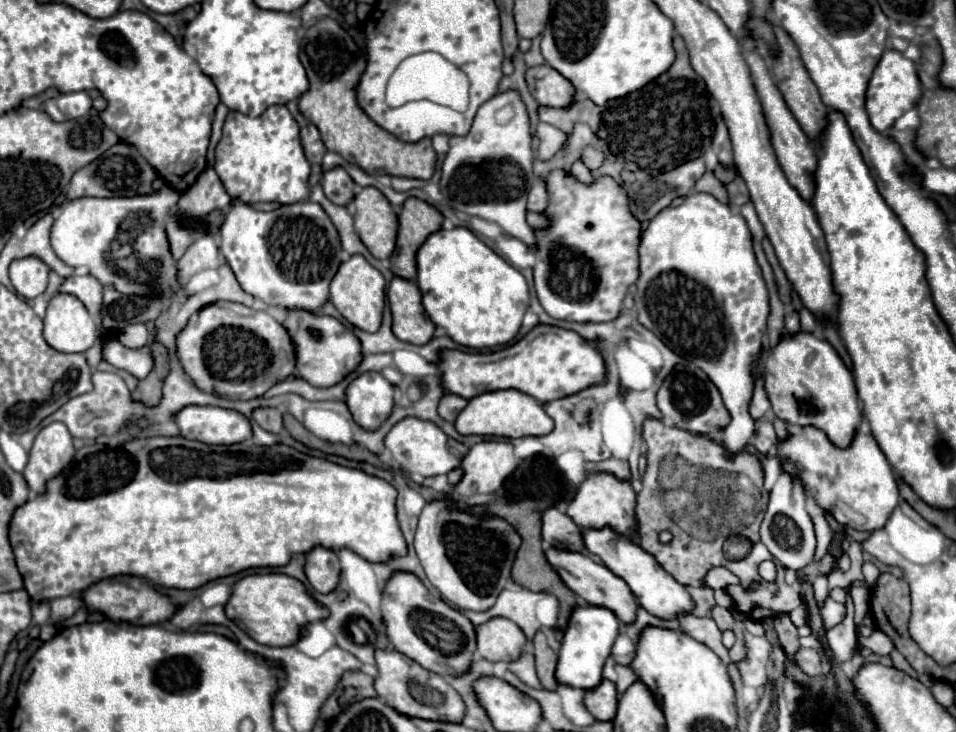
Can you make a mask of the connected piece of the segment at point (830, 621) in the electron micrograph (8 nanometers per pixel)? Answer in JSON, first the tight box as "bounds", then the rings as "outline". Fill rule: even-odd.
{"bounds":[821,596,845,630],"outline":[[[829,596],[829,598],[823,602],[823,606],[821,606],[821,616],[823,616],[825,628],[829,630],[829,628],[833,628],[833,626],[837,626],[837,624],[843,622],[843,618],[845,618],[845,606],[839,604],[839,602],[835,602],[835,600]]]}

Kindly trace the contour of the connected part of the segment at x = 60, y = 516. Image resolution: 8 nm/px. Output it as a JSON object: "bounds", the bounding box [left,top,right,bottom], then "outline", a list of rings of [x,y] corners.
{"bounds":[9,436,407,600],"outline":[[[181,436],[173,438],[133,438],[131,442],[125,442],[121,446],[107,446],[107,444],[89,444],[75,452],[73,462],[63,468],[61,474],[47,480],[45,492],[37,494],[35,498],[29,498],[25,504],[21,504],[9,522],[9,542],[17,560],[17,568],[21,572],[25,590],[29,592],[31,600],[53,600],[59,596],[73,596],[89,588],[101,578],[113,578],[113,576],[139,576],[155,586],[163,588],[185,588],[193,590],[199,588],[211,580],[237,574],[247,568],[265,568],[265,566],[285,566],[295,552],[309,552],[315,546],[323,546],[329,550],[349,548],[363,556],[369,562],[385,562],[391,556],[405,556],[407,544],[403,540],[401,528],[395,518],[395,498],[397,492],[391,484],[387,484],[381,478],[369,476],[357,468],[345,468],[339,464],[333,464],[323,458],[313,458],[307,454],[301,454],[289,446],[275,444],[267,448],[257,446],[243,446],[243,444],[231,444],[231,446],[209,446],[195,440],[185,440]]]}

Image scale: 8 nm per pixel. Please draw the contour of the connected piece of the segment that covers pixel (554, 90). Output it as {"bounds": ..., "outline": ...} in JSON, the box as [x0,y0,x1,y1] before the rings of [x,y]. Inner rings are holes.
{"bounds":[525,64,573,108],"outline":[[[543,64],[543,66],[531,66],[525,74],[527,86],[531,96],[541,106],[553,106],[553,108],[565,108],[573,96],[573,86],[567,78],[563,78],[555,68]]]}

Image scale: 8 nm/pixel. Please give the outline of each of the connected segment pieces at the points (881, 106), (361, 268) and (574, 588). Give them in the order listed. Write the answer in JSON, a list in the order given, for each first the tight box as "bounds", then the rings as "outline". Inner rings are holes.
[{"bounds":[865,50,921,134],"outline":[[[885,50],[873,70],[873,76],[867,86],[867,96],[865,96],[865,108],[871,126],[881,134],[887,132],[899,116],[903,116],[907,110],[911,110],[917,104],[919,96],[921,96],[921,86],[915,72],[915,64],[897,50]]]},{"bounds":[329,254,385,332],"outline":[[[355,254],[343,262],[331,280],[329,300],[341,312],[341,316],[355,328],[365,332],[377,332],[381,326],[381,314],[385,306],[385,280],[377,268],[373,268],[363,256]]]},{"bounds":[545,546,637,622],"outline":[[[551,546],[549,550],[545,550],[545,558],[551,564],[551,568],[561,576],[563,584],[571,592],[575,592],[579,598],[583,598],[587,604],[597,604],[597,606],[605,606],[605,608],[613,610],[615,616],[621,622],[635,620],[637,602],[633,598],[633,592],[627,588],[627,582],[621,580],[619,576],[615,576],[607,566],[599,564],[597,560],[593,560],[591,556],[587,556],[583,552],[571,552],[571,550],[555,548],[555,546]]]}]

